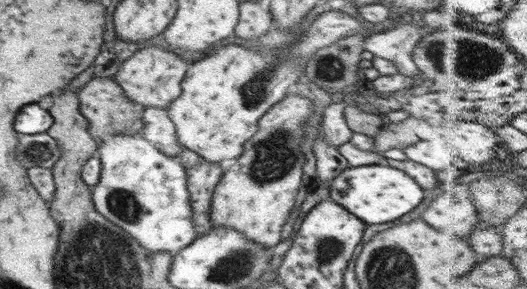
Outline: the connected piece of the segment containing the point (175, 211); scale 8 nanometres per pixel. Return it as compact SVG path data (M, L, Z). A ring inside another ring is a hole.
M112 134L102 138L96 155L101 163L100 178L92 186L96 210L124 229L150 253L179 253L198 234L192 224L192 204L187 174L178 157L161 154L140 134Z

